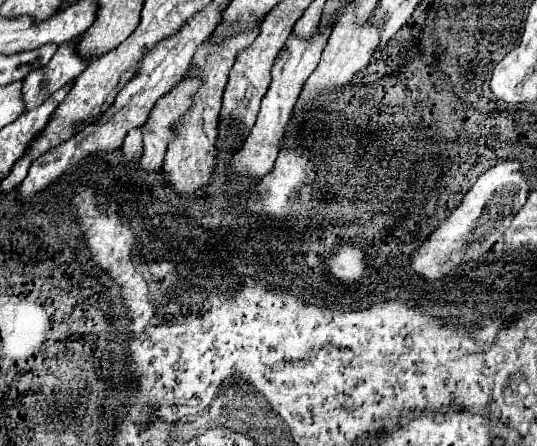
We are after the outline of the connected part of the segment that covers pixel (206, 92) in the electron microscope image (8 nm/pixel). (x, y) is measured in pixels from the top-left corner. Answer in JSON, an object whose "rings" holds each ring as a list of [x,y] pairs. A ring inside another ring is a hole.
{"rings":[[[254,26],[252,30],[244,30],[236,36],[222,38],[220,42],[216,42],[216,40],[212,40],[212,36],[208,36],[200,44],[200,50],[196,50],[190,68],[194,66],[200,72],[202,86],[194,94],[190,110],[178,122],[172,124],[174,138],[170,140],[166,156],[164,156],[164,174],[178,192],[194,194],[198,188],[208,184],[208,180],[214,172],[214,162],[216,162],[216,148],[214,148],[216,126],[218,126],[218,112],[222,106],[222,92],[224,92],[226,80],[228,80],[228,70],[232,68],[236,54],[240,50],[244,50],[246,46],[250,46],[256,40],[258,32],[260,32],[260,26]]]}

